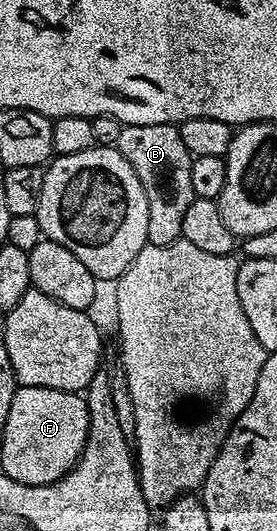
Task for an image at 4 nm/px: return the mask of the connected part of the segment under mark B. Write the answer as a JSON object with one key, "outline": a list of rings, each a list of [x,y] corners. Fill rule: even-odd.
{"outline":[[[124,125],[114,148],[137,171],[141,187],[149,199],[149,245],[168,245],[182,238],[181,222],[185,220],[185,211],[189,203],[196,199],[193,182],[189,176],[191,170],[191,152],[181,143],[178,128],[173,125]]]}

